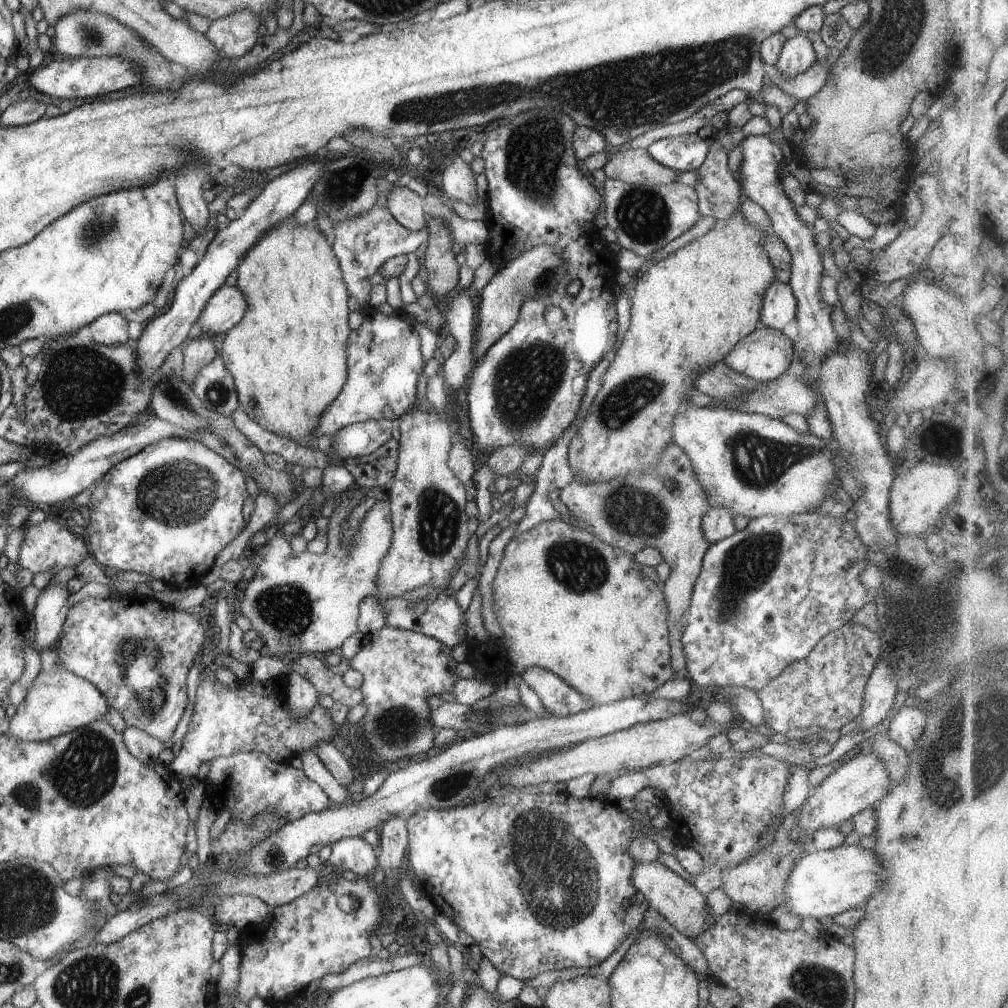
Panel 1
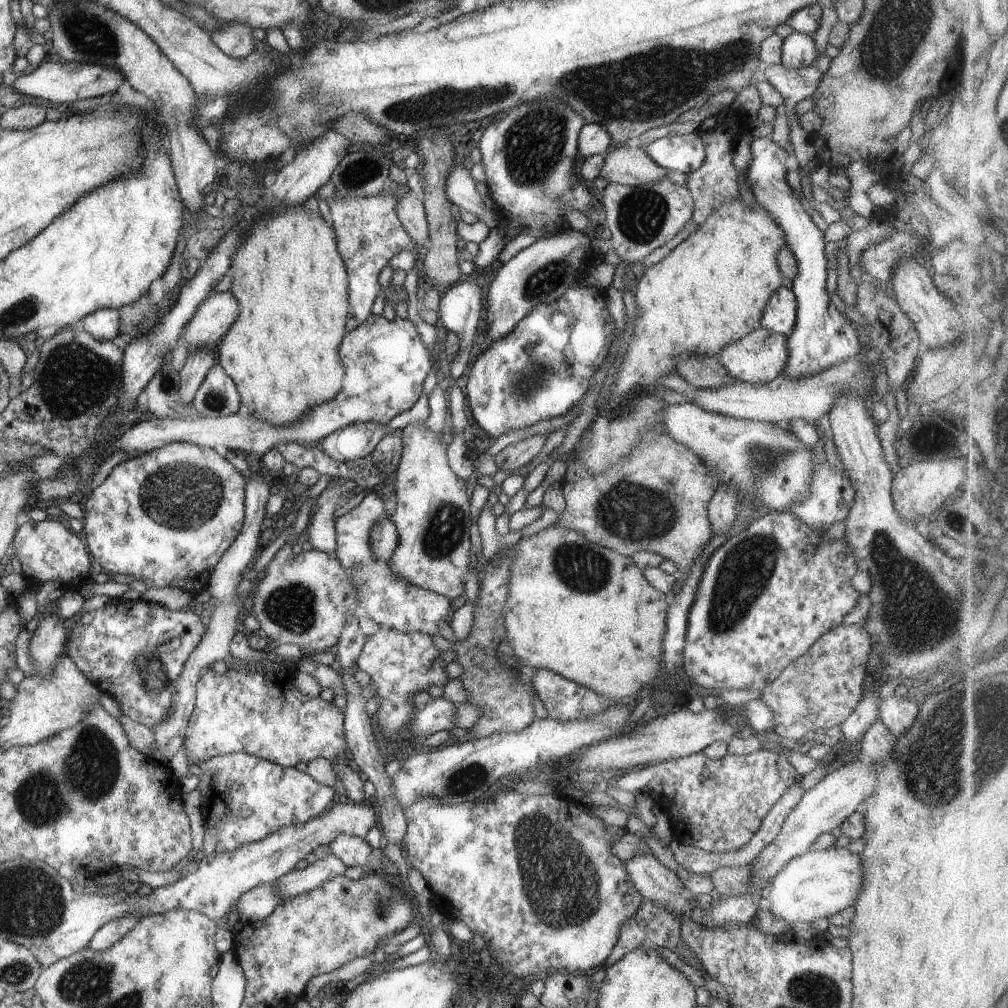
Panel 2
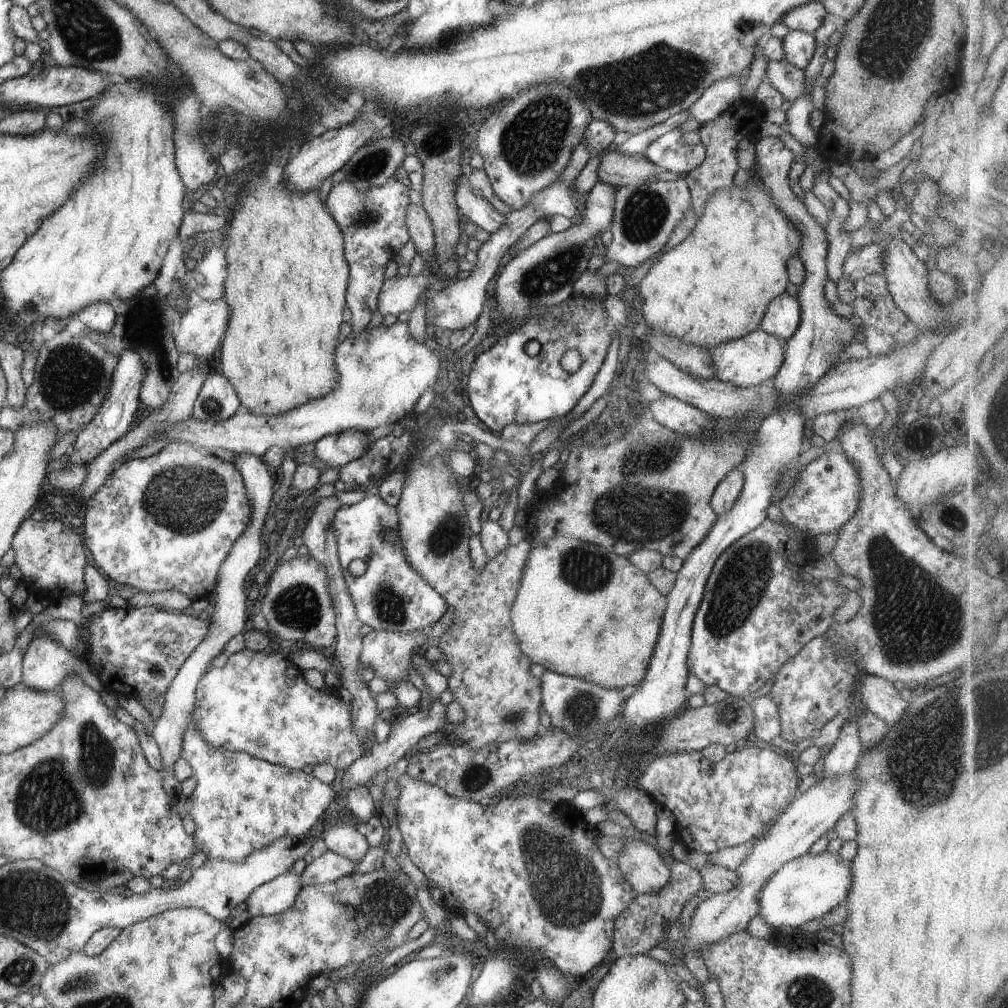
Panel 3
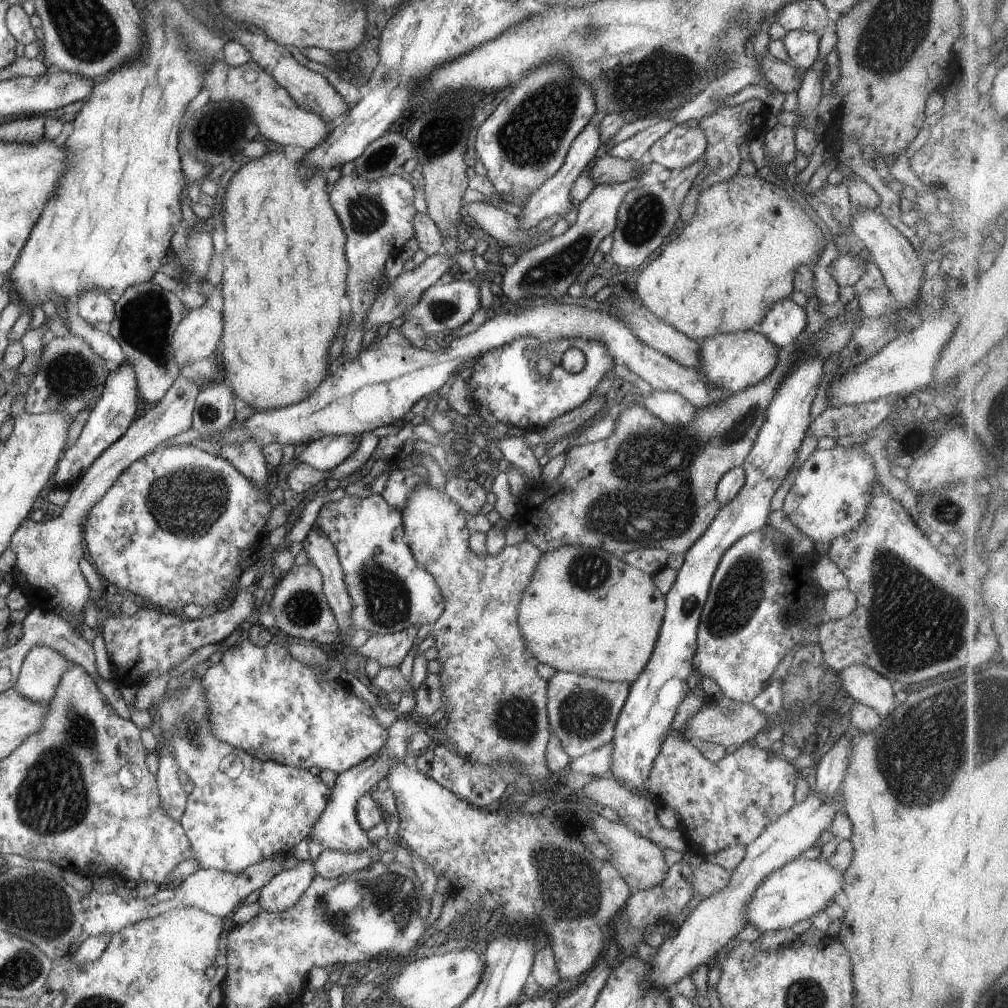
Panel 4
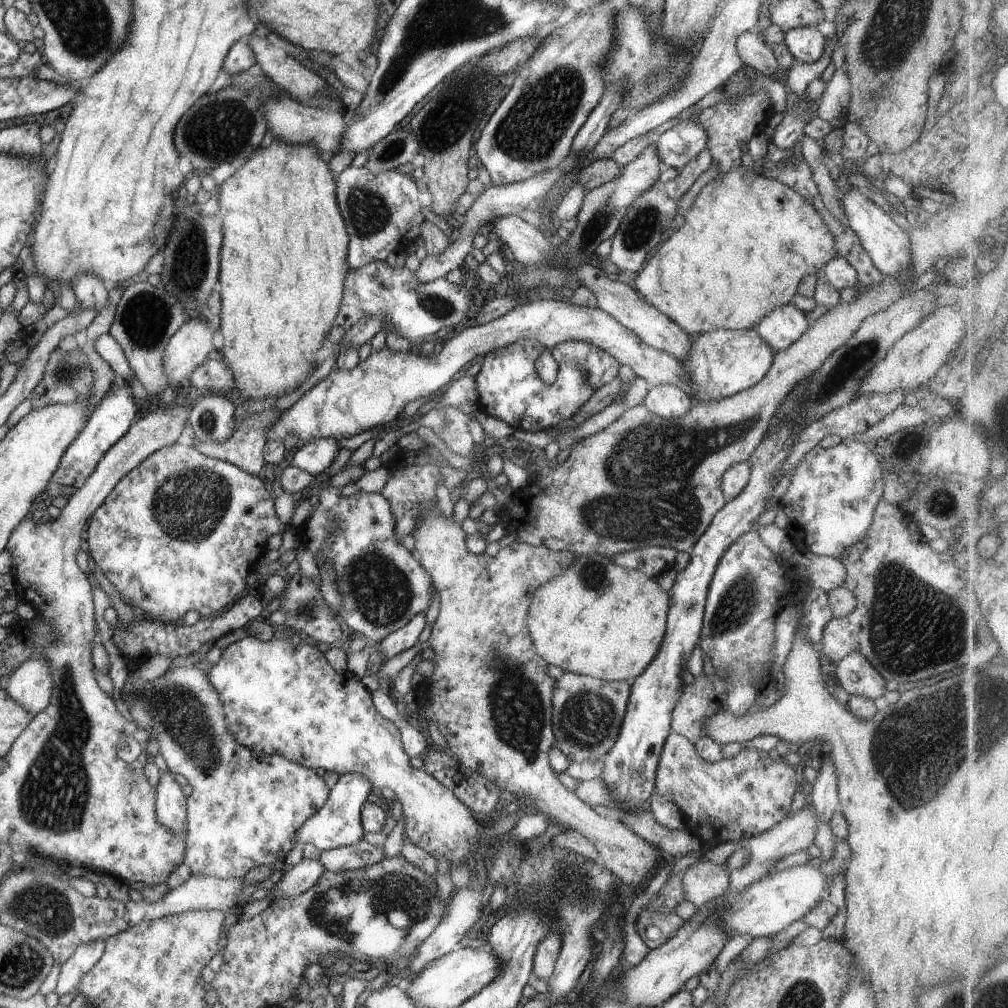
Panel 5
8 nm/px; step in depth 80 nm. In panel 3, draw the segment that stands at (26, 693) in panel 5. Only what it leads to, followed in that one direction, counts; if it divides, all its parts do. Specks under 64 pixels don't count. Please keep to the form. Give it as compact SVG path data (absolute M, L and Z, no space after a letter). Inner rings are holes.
M40 635L32 639L26 653L23 654L23 680L26 686L30 688L48 692L60 686L61 682L69 676L76 673L82 677L86 685L94 691L100 692L104 688L101 685L98 675L82 660L77 659L72 652L68 651L64 645L61 645L55 638L48 635Z

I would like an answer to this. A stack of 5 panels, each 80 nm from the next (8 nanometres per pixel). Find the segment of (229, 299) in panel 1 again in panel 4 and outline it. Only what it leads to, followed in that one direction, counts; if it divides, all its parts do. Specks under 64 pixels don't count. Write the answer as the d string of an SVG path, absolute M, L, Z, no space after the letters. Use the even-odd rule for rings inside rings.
M205 303L189 309L172 335L171 347L179 366L211 358L223 333L223 314Z

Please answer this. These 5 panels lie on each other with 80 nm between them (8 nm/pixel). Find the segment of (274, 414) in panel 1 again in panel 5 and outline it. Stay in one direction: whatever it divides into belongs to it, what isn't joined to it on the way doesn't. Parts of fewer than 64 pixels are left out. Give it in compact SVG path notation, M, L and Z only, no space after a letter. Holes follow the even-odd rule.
M273 138L268 148L264 148L260 154L250 158L238 172L230 176L222 184L220 192L221 218L226 226L224 230L224 254L221 253L219 264L219 280L222 311L220 319L217 319L217 327L224 338L224 346L221 352L230 372L234 374L236 388L245 399L275 401L284 394L290 394L296 388L304 384L319 365L322 358L321 351L327 343L328 331L334 326L334 319L338 316L339 308L344 294L344 283L350 268L347 263L347 248L349 245L349 234L336 202L336 181L329 168L329 157L319 151L314 145L289 145L284 141Z

